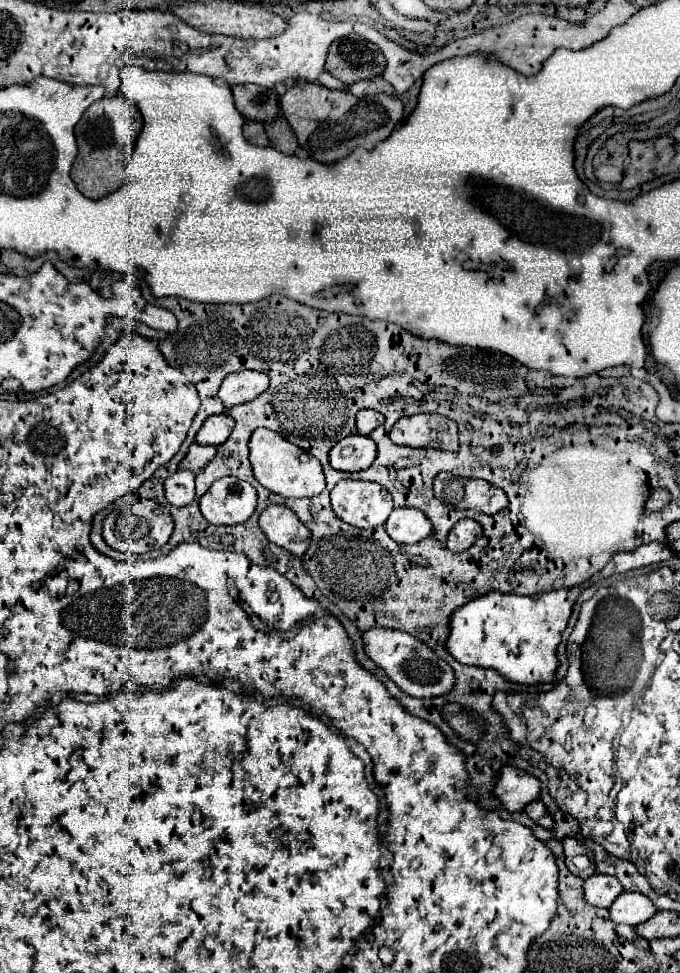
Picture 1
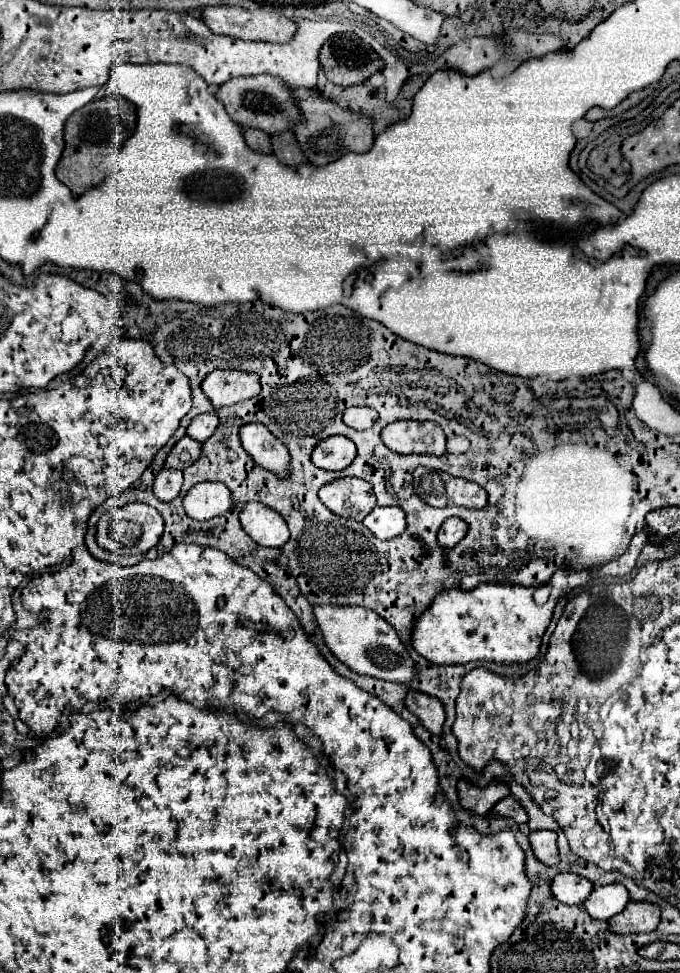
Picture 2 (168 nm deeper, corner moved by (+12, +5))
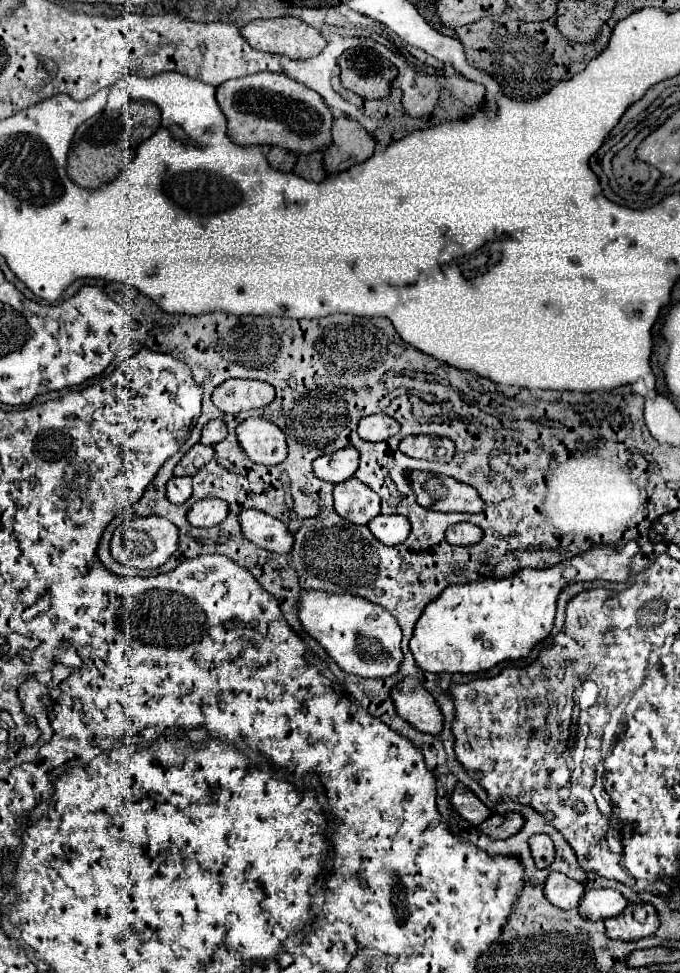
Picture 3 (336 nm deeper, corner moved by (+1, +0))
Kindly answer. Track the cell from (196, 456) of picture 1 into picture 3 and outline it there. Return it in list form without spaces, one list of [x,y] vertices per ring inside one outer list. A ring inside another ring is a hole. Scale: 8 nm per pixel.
[[[195,444],[195,446],[181,458],[181,462],[175,466],[173,474],[175,474],[175,476],[195,476],[211,458],[213,458],[213,448],[203,446],[203,444]]]

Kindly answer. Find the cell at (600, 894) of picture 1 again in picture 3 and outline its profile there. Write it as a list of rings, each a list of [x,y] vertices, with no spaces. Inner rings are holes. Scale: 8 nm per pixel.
[[[561,872],[549,874],[549,878],[545,880],[545,888],[543,888],[545,898],[561,910],[577,908],[583,892],[585,892],[585,888],[579,882],[575,882],[573,878],[569,878]]]

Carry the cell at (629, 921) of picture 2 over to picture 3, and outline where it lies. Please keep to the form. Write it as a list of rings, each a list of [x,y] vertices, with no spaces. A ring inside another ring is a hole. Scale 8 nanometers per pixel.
[[[627,904],[627,908],[617,914],[617,918],[607,918],[605,924],[605,932],[609,938],[617,938],[617,940],[637,940],[637,938],[645,938],[651,936],[657,926],[659,926],[659,916],[655,912],[655,908],[651,904],[643,904],[647,916],[643,922],[633,918],[633,908],[635,904]]]

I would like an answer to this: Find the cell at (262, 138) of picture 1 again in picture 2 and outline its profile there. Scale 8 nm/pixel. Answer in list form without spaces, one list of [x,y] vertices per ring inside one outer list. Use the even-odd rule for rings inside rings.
[[[244,129],[244,139],[246,143],[254,149],[254,151],[260,151],[260,153],[270,153],[272,147],[270,147],[270,135],[260,131],[260,129]]]

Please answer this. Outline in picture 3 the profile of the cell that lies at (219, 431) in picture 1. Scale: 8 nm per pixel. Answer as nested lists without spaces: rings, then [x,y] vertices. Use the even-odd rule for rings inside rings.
[[[211,420],[205,428],[203,428],[203,436],[201,436],[201,444],[205,446],[213,446],[217,442],[221,442],[227,436],[227,426],[223,420]]]

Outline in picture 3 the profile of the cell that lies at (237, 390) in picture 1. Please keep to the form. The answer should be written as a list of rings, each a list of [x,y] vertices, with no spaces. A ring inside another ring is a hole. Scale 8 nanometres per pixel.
[[[225,380],[213,392],[213,404],[225,414],[263,408],[275,398],[275,388],[259,380]]]

